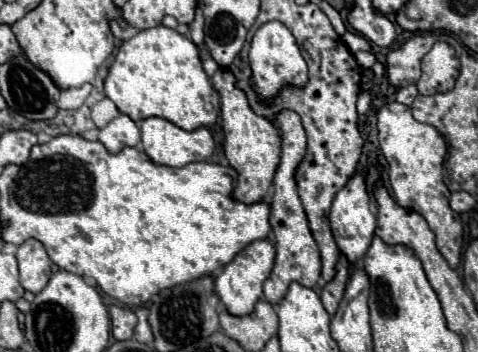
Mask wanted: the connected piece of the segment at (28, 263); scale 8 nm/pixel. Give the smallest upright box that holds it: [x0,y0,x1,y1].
[16,240,52,294]

